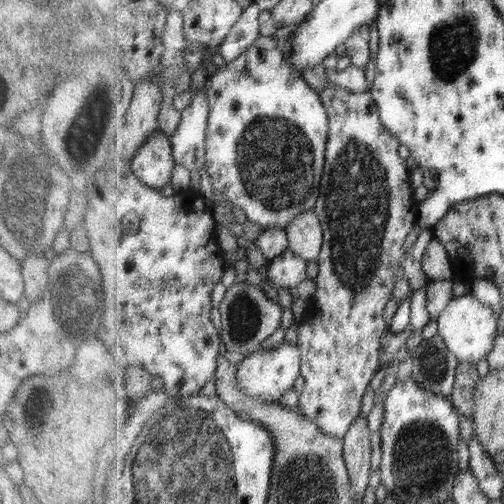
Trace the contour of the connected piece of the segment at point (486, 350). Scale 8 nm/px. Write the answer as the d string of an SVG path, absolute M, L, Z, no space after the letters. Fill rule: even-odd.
M471 292L462 297L454 297L437 322L439 324L437 333L443 337L447 348L460 362L477 364L487 359L498 337L495 312L489 306L479 302Z

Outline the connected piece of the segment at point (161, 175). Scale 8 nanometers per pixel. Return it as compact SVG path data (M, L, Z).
M159 130L140 148L131 162L132 171L143 184L159 189L171 183L175 164L172 141Z

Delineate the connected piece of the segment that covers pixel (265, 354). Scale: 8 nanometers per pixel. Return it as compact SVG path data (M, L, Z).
M285 342L273 350L261 348L250 353L238 366L241 389L261 401L279 402L285 393L293 390L300 375L301 361L301 349L297 343L291 346Z

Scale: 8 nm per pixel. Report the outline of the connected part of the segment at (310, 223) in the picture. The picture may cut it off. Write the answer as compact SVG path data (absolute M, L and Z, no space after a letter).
M308 210L297 216L287 228L289 246L299 258L317 260L324 244L324 227L320 216L314 210Z

